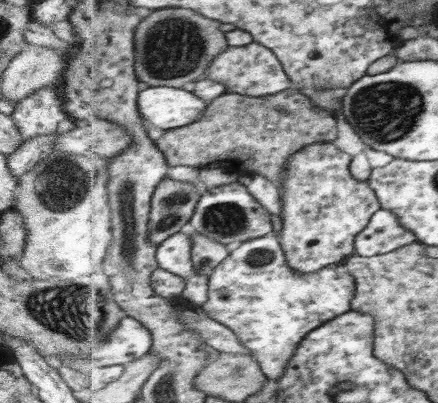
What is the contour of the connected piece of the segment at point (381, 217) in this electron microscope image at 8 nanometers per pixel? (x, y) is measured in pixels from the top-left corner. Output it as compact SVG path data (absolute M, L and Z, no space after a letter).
M381 208L356 237L356 253L365 257L395 251L418 241L415 233L400 224L396 215Z

